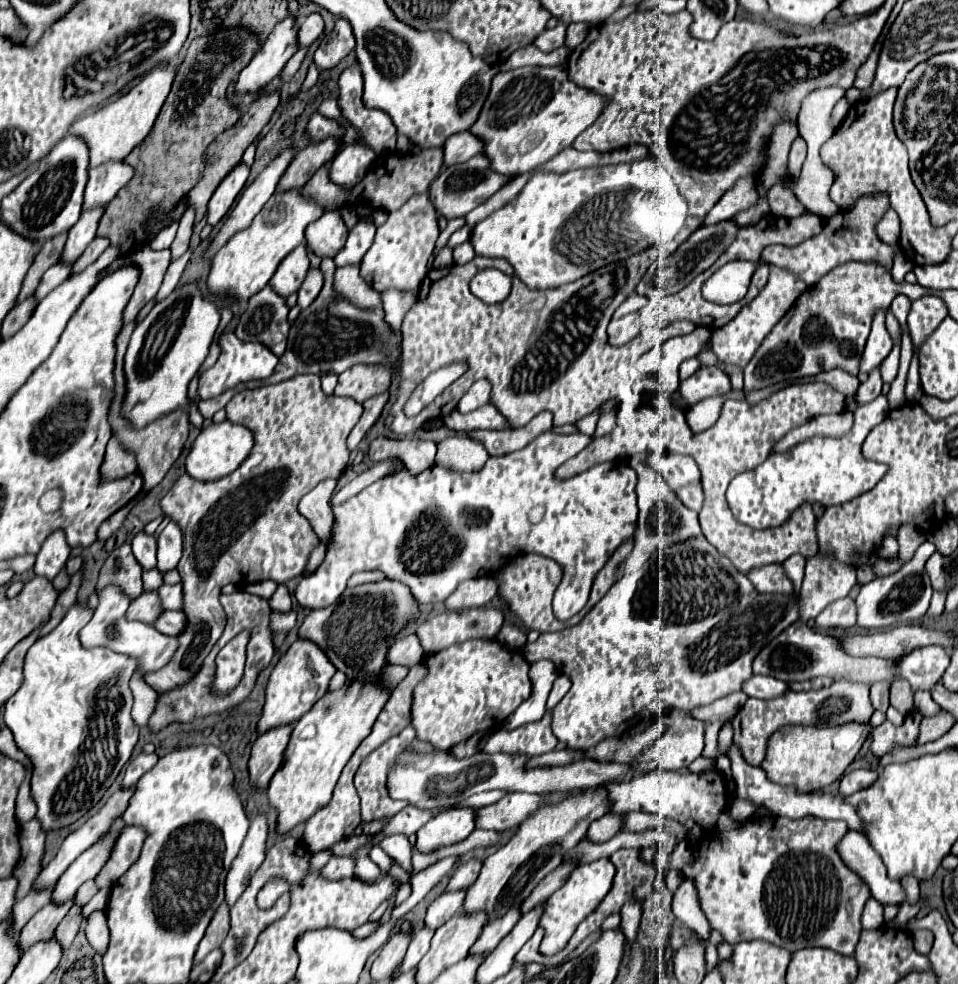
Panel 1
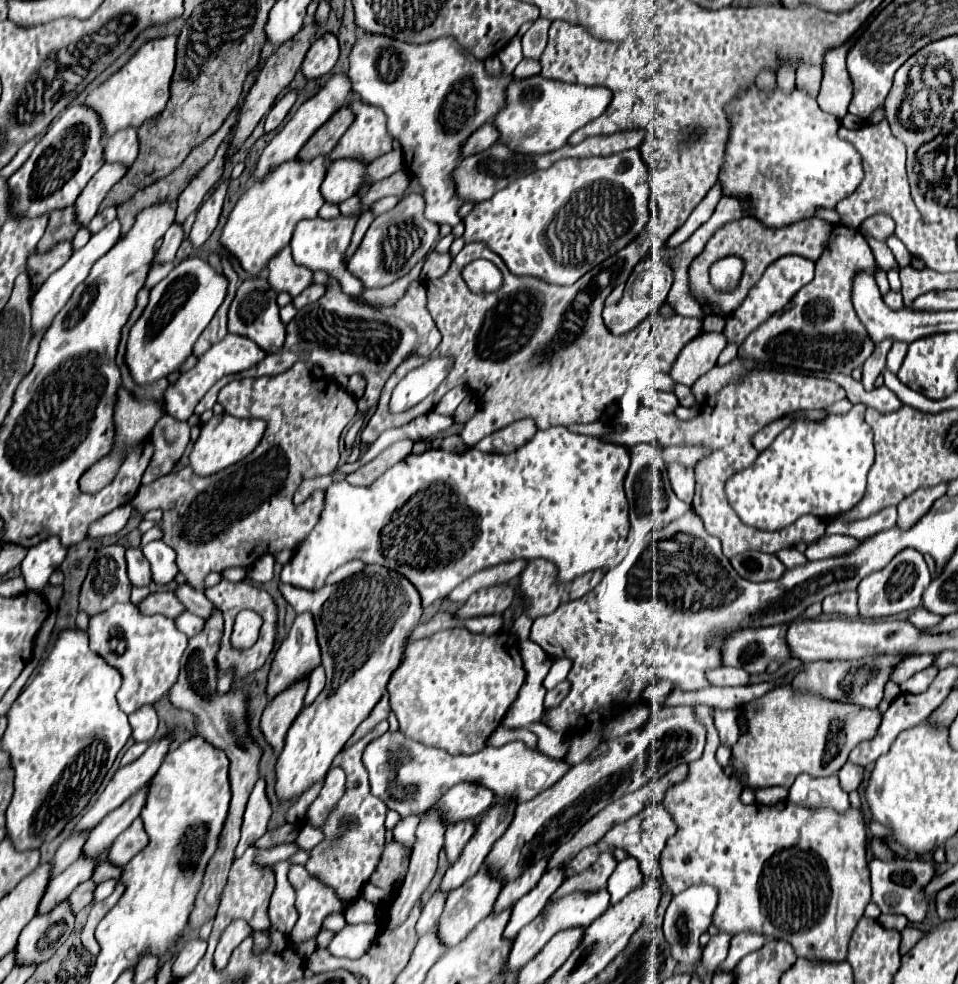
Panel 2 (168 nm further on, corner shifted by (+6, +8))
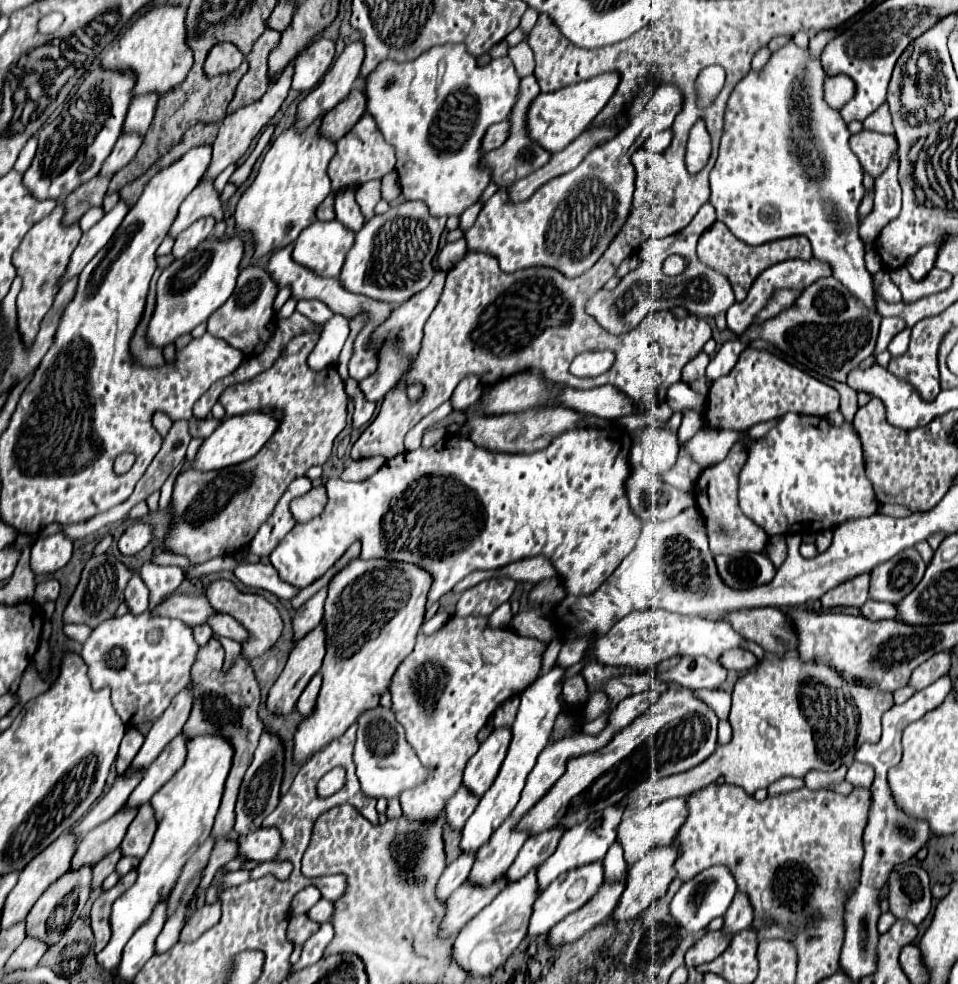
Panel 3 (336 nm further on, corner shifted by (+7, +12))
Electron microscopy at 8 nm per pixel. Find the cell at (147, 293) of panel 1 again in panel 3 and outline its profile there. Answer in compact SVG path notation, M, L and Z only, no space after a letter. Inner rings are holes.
M202 180L182 202L180 212L170 228L170 236L178 236L182 230L186 230L192 222L198 218L214 218L216 222L223 220L224 214L218 192L214 188L212 180Z

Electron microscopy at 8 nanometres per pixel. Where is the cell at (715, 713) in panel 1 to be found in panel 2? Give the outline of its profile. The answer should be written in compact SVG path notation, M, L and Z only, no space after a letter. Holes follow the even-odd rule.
M697 704L693 706L695 716L699 718L699 722L703 722L703 726L707 728L707 744L703 750L703 756L695 762L689 764L689 774L683 782L677 782L675 786L667 788L667 794L663 796L663 806L667 808L667 812L673 816L677 831L669 840L667 848L661 854L661 872L663 878L669 886L669 890L673 894L679 894L687 888L691 888L693 884L711 884L719 890L719 906L715 908L715 918L713 918L713 926L717 926L721 932L727 930L729 934L739 934L739 932L755 932L755 934L763 934L765 938L779 938L779 940L787 940L797 956L805 956L811 960L827 960L827 962L839 962L847 958L847 946L851 940L851 934L859 922L859 918L863 916L865 906L871 900L871 886L869 886L869 868L867 868L867 858L865 858L865 850L867 850L867 836L865 836L865 820L861 816L859 810L851 808L845 814L837 814L831 808L803 808L803 806L795 806L791 802L777 802L771 806L765 804L753 804L753 806L745 806L739 802L739 794L741 794L741 786L731 778L725 776L723 768L719 766L719 762L715 760L715 750L719 746L719 736L717 730L713 726L713 708L705 706L705 704Z

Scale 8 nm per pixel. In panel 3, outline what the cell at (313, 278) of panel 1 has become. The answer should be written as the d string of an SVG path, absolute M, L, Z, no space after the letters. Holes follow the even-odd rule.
M300 300L296 310L300 314L306 314L306 318L310 318L314 324L326 324L332 318L330 308L320 300Z

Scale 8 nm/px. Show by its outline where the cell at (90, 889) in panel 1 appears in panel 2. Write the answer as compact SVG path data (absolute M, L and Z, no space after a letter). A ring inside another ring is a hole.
M99 862L99 866L95 866L95 870L93 870L91 880L95 884L99 884L99 882L103 882L107 878L115 878L117 880L119 876L121 876L121 868L117 868L117 866L109 864L109 862Z

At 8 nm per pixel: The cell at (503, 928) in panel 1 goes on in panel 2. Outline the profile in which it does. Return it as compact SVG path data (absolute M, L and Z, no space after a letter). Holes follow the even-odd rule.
M547 858L537 862L529 870L525 870L517 880L509 882L507 886L503 886L499 898L497 898L495 906L493 906L493 914L499 914L499 912L511 908L519 898L523 898L539 882L539 878L545 874L545 866L547 866Z

